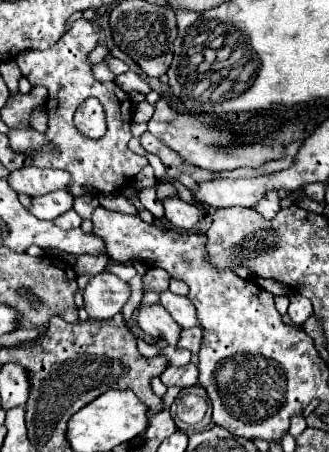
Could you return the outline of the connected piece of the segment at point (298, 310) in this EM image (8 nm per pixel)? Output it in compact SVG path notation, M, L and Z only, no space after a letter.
M289 293L287 297L289 297L289 301L291 301L287 315L291 317L291 321L293 321L297 327L303 327L305 321L313 315L313 305L311 305L311 301L309 301L307 297L299 295L299 293Z

